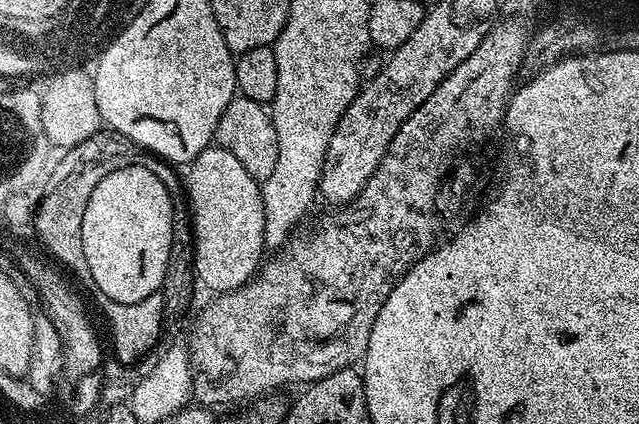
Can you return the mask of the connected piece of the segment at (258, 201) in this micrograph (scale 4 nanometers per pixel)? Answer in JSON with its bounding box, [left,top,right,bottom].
[185,147,265,295]

